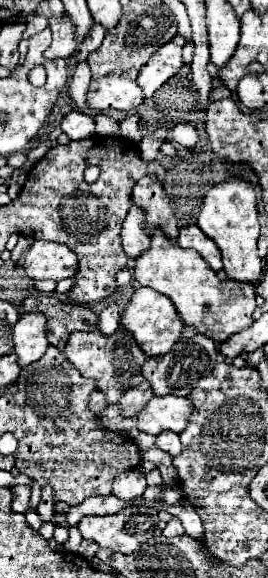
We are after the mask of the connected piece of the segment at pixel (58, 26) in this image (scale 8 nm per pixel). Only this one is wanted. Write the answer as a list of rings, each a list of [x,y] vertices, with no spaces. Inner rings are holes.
[[[68,18],[64,20],[50,20],[50,30],[52,30],[52,44],[44,52],[46,60],[58,60],[58,58],[70,58],[76,52],[76,42],[74,42],[74,26],[70,24]]]

